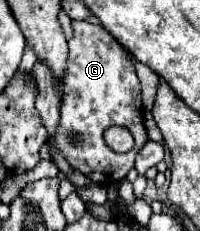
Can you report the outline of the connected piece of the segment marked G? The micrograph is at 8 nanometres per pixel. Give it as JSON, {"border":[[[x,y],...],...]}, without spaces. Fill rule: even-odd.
{"border":[[[72,21],[72,27],[74,27],[74,37],[68,41],[70,55],[68,55],[68,67],[66,67],[66,75],[64,75],[64,97],[62,97],[62,109],[60,109],[60,127],[56,131],[54,145],[66,155],[66,161],[74,169],[78,169],[86,177],[90,177],[94,183],[118,183],[134,167],[134,157],[136,157],[138,149],[148,141],[148,135],[146,135],[146,129],[144,129],[144,123],[142,123],[140,81],[136,77],[134,65],[126,57],[126,51],[98,23]],[[110,125],[128,127],[130,133],[134,135],[136,143],[128,153],[118,155],[104,143],[102,133]]]}

